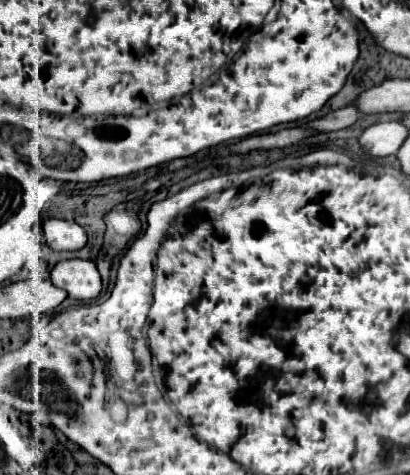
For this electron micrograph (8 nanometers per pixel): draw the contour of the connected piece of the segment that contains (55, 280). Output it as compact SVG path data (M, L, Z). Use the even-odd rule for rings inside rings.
M82 258L62 260L52 268L50 276L52 276L52 284L64 288L68 292L68 298L72 300L88 302L96 298L102 288L94 260L82 260Z

